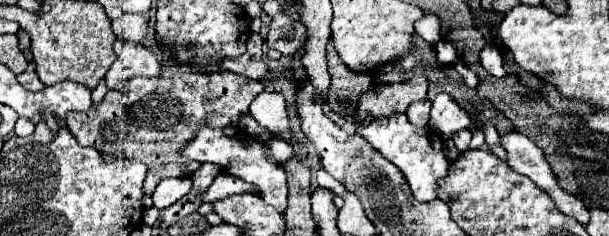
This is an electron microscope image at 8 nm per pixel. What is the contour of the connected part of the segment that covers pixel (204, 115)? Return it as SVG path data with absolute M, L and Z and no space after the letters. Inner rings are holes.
M168 62L164 64L164 70L158 78L132 78L120 84L116 90L110 90L100 104L92 104L88 112L68 112L68 128L76 136L76 140L82 146L92 146L98 152L116 156L116 158L136 158L148 166L146 186L144 194L152 196L154 188L160 180L168 176L190 176L200 164L190 160L182 162L182 156L178 156L178 148L194 136L194 128L200 128L202 124L212 128L224 128L230 124L238 124L240 114L248 112L250 102L264 90L264 84L258 80L246 80L244 76L234 76L232 72L184 72L178 64Z

